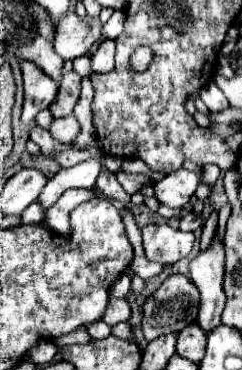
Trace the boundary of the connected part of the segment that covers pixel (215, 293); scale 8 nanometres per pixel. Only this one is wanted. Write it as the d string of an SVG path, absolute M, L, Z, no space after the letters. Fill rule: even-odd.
M215 233L209 249L199 251L189 261L189 277L201 293L197 325L203 327L205 333L209 333L213 327L221 323L221 313L225 307L223 275L225 275L225 247L223 239L219 239Z

